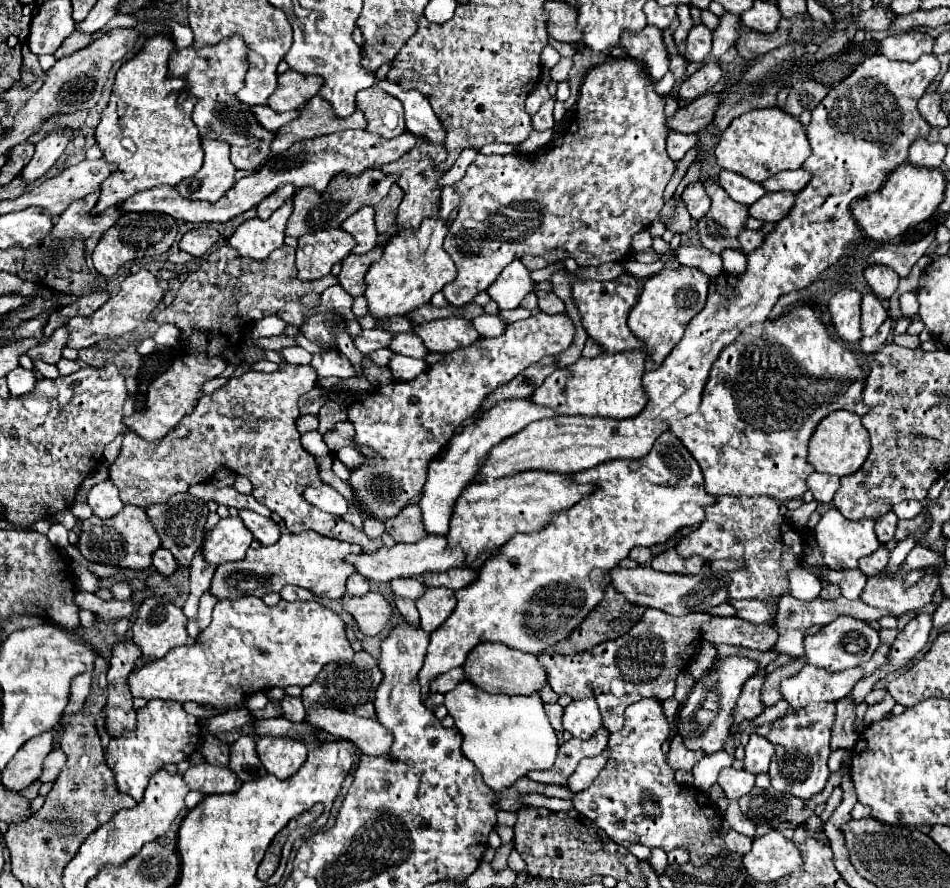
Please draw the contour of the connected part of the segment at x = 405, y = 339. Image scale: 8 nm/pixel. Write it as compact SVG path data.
M394 335L390 349L398 355L408 355L414 359L426 359L426 355L430 353L418 335Z

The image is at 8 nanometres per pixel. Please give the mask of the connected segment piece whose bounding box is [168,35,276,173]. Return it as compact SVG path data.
M232 35L228 39L222 39L218 45L204 49L194 49L190 45L170 55L168 75L182 77L186 81L180 101L189 95L198 99L192 113L192 121L200 131L200 139L226 141L232 149L232 163L236 165L236 169L246 169L254 173L264 165L266 157L270 155L270 143L276 135L258 123L256 115L252 113L252 105L240 103L236 99L236 91L244 87L244 77L248 71L246 53L248 45L240 35Z

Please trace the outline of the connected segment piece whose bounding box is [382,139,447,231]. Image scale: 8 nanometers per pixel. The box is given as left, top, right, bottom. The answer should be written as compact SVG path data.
M428 139L422 141L422 147L414 147L414 151L410 151L410 155L402 155L402 159L398 159L398 163L388 163L386 167L382 167L384 173L398 173L398 187L404 191L404 199L398 207L398 229L412 229L418 231L420 223L426 217L434 217L438 215L440 209L440 193L442 187L438 185L438 181L442 179L442 171L436 169L436 162L443 162L446 159L447 151L444 146L436 145Z

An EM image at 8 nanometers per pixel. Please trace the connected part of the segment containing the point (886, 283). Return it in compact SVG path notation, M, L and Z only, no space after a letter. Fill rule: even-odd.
M866 267L864 277L868 281L868 285L872 287L872 291L888 301L896 291L898 291L898 273L890 271L890 267Z

